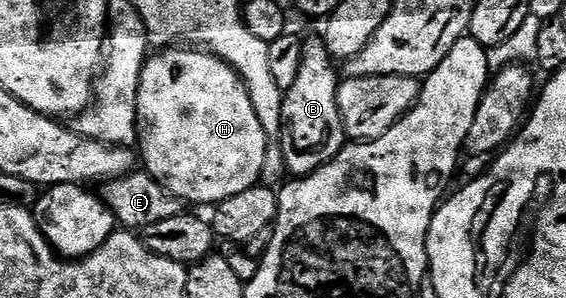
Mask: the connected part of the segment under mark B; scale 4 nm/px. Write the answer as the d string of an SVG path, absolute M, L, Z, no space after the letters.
M321 37L303 42L304 57L296 85L284 92L282 101L282 152L287 172L291 176L310 175L342 152L348 136L338 108L338 85L340 71L335 60L330 58L326 42Z

